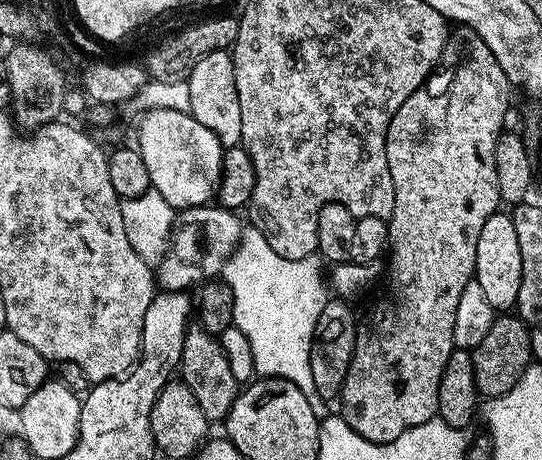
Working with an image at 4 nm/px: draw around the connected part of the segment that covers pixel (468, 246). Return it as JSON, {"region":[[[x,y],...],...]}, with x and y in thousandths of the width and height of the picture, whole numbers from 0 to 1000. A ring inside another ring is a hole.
{"region":[[[847,57],[827,76],[814,137],[790,165],[780,185],[747,222],[740,222],[740,239],[725,248],[714,285],[710,309],[710,343],[718,352],[718,378],[725,387],[725,422],[729,424],[729,454],[721,459],[714,489],[714,520],[718,524],[718,559],[721,574],[712,576],[710,611],[714,637],[685,670],[677,689],[661,698],[655,715],[655,759],[644,796],[644,813],[637,813],[629,872],[633,915],[649,930],[666,952],[683,957],[686,965],[718,965],[756,930],[777,926],[784,917],[804,911],[810,885],[806,883],[806,848],[814,839],[814,813],[821,804],[821,787],[828,787],[828,770],[839,763],[836,743],[836,691],[843,683],[843,654],[851,648],[851,630],[875,602],[876,563],[880,561],[880,517],[887,517],[887,491],[895,491],[895,474],[902,474],[923,450],[917,404],[917,372],[911,359],[911,322],[923,289],[930,285],[926,259],[935,233],[946,226],[946,193],[932,170],[932,152],[917,143],[917,126],[910,126],[910,109],[887,91],[887,83],[871,61]]]}

